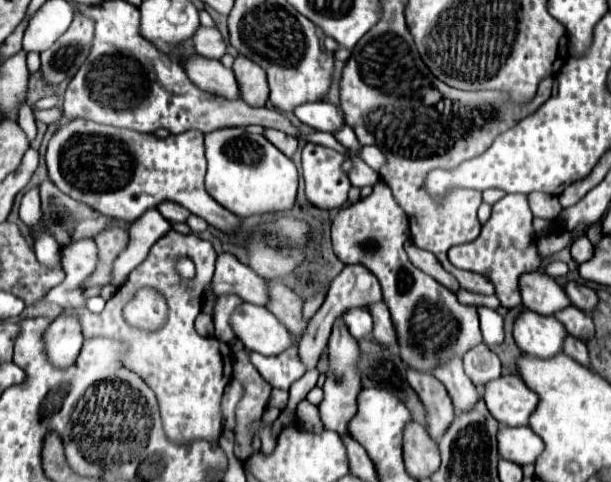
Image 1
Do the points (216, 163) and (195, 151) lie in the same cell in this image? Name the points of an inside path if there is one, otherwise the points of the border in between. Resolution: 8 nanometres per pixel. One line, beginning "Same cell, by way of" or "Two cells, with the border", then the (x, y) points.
Two cells, with the border (204, 134), (207, 162), (204, 184), (207, 193), (219, 205), (222, 205), (225, 209), (228, 209), (243, 220)

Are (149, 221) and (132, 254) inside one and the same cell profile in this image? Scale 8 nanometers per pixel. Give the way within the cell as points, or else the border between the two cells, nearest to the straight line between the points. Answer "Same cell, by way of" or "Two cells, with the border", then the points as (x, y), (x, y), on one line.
Same cell, by way of (143, 238)

